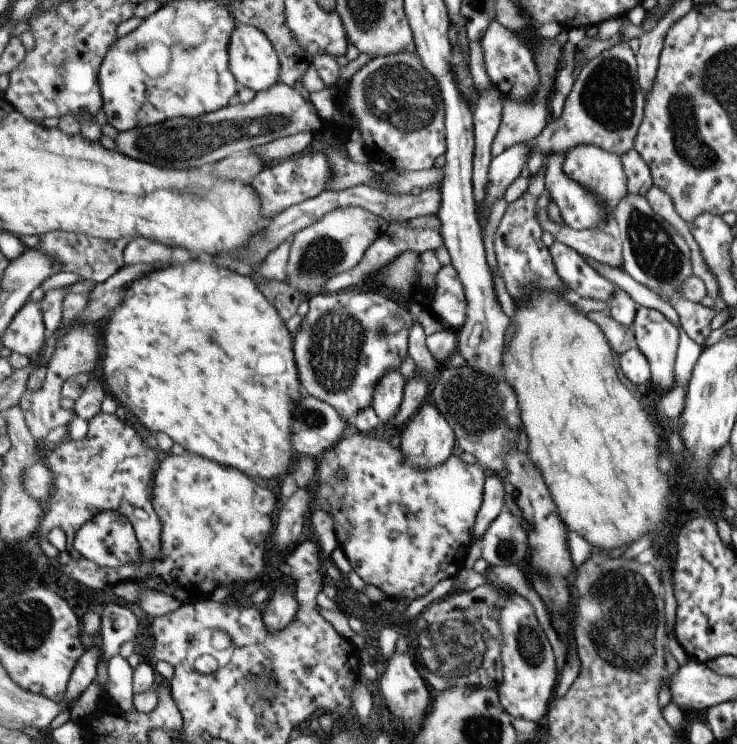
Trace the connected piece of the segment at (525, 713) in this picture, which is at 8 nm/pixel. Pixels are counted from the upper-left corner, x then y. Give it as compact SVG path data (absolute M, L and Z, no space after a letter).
M510 591L507 596L508 601L500 618L504 634L503 684L498 688L500 699L513 718L521 717L542 723L555 698L558 683L556 652L537 620L537 612L533 604L513 591Z

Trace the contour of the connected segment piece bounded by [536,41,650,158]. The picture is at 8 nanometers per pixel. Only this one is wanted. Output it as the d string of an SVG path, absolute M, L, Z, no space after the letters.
M620 42L609 47L607 52L599 57L592 58L583 66L573 87L568 94L563 111L558 120L551 119L545 130L536 138L536 146L540 154L549 157L555 154L567 154L572 148L579 145L595 145L622 157L634 149L634 142L638 135L641 123L650 99L647 99L640 85L637 53L626 42Z

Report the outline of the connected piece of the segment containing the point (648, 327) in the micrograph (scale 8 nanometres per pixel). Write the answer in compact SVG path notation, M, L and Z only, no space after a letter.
M638 306L632 330L635 331L637 347L648 357L652 368L652 383L663 389L669 390L673 384L673 360L675 360L675 350L677 350L677 328L669 322L662 312L645 306Z

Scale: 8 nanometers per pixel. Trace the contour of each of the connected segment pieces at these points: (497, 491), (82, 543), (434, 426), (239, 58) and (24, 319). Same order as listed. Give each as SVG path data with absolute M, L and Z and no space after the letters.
M493 474L488 476L484 486L484 501L482 502L482 507L476 520L476 528L474 529L474 540L483 538L493 521L504 511L506 495L507 492L502 478Z
M107 511L84 524L76 534L77 550L102 567L120 567L141 561L144 554L132 523L120 512Z
M429 399L421 410L400 431L399 450L404 459L418 469L432 469L439 467L453 454L456 432L448 423L445 415Z
M238 23L231 35L229 45L230 68L240 86L252 88L255 92L267 90L280 80L281 61L276 47L269 37L247 23Z
M27 301L15 315L4 336L4 345L13 353L37 357L48 340L41 301Z

